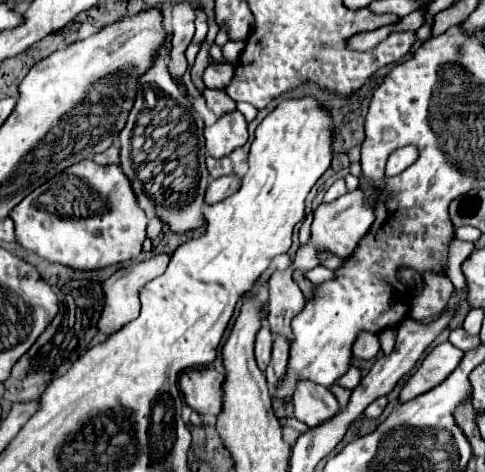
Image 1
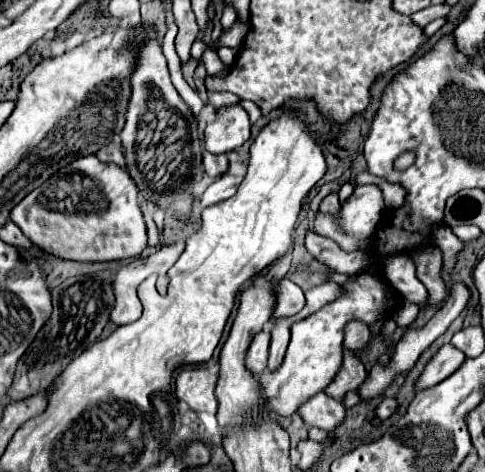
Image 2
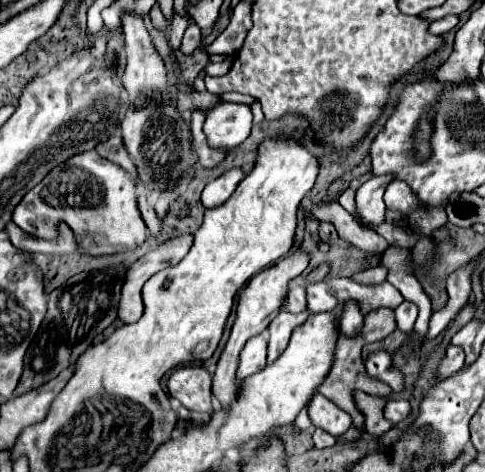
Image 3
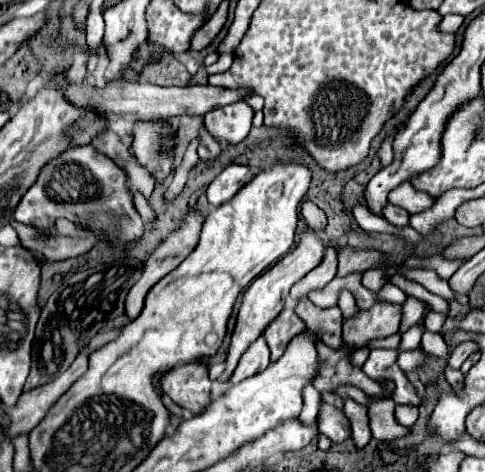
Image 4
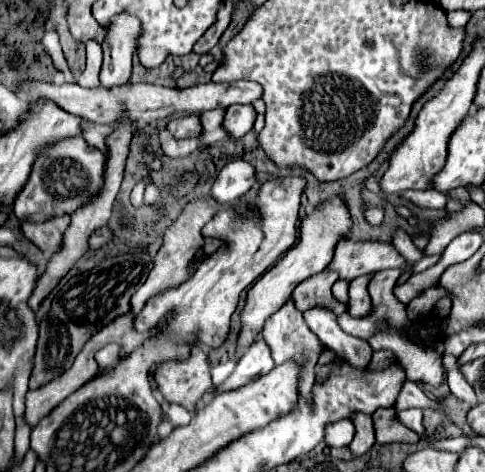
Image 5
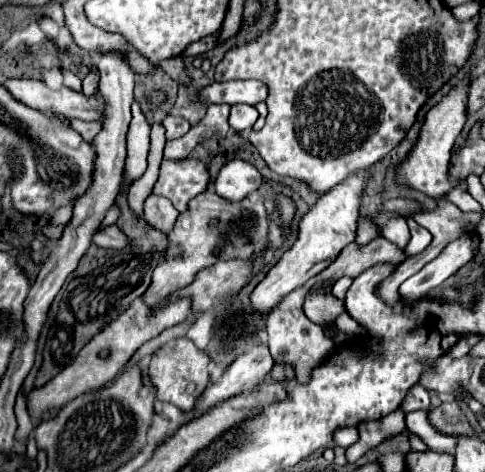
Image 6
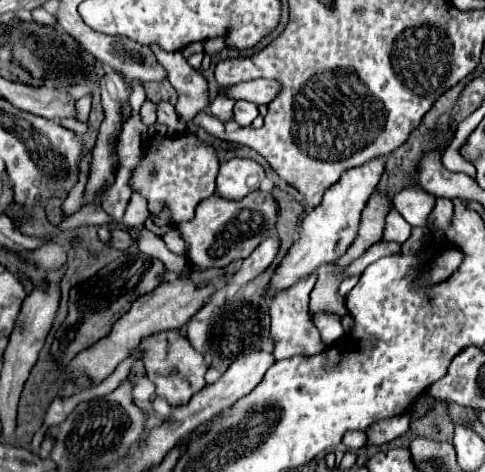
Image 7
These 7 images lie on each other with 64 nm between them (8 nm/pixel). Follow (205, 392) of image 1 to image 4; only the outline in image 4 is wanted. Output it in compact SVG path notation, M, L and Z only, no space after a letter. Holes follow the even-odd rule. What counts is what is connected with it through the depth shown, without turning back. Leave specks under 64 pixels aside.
M190 362L168 370L160 384L164 394L194 414L200 414L210 404L212 382L208 378L208 368L202 362Z

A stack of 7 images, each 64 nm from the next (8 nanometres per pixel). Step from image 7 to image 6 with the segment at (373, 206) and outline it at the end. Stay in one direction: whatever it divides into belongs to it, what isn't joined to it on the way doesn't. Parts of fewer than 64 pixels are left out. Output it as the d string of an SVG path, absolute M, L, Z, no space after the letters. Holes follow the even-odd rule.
M362 220L360 224L358 224L358 232L356 232L356 242L358 244L366 244L368 240L372 240L372 238L376 238L378 234L376 234L376 228L374 228L374 224L370 222L370 220Z

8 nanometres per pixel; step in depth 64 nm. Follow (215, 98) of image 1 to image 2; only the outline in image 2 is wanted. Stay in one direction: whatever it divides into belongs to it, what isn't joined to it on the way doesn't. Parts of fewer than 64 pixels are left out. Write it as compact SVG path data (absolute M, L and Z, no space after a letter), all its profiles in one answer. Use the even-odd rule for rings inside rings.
M208 92L208 104L214 106L216 110L222 108L222 106L236 104L236 102L238 102L238 96L232 96L228 92Z

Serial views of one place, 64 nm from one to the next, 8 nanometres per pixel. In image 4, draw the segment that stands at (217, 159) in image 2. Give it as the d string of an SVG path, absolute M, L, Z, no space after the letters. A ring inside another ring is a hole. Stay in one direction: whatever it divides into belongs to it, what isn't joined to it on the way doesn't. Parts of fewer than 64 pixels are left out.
M208 136L208 140L200 140L200 146L198 146L198 156L200 156L200 160L202 162L208 162L208 160L214 160L214 158L218 158L220 156L220 152L222 152L222 148L220 148L220 144L214 140L210 140L210 136Z

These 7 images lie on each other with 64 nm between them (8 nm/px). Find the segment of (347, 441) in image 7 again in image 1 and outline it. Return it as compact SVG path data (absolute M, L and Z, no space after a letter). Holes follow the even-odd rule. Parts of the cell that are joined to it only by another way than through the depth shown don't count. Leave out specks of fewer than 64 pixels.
M298 380L294 392L294 416L306 426L322 424L338 412L338 402L328 388L310 380Z

